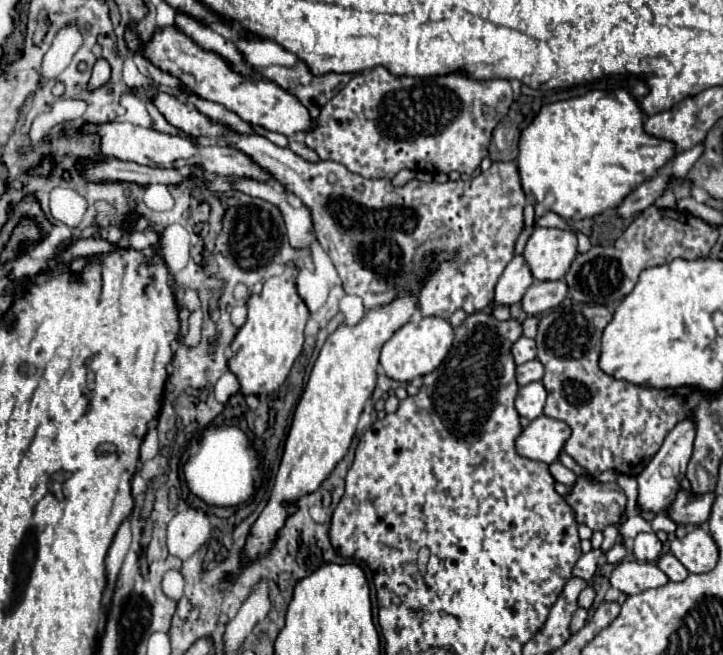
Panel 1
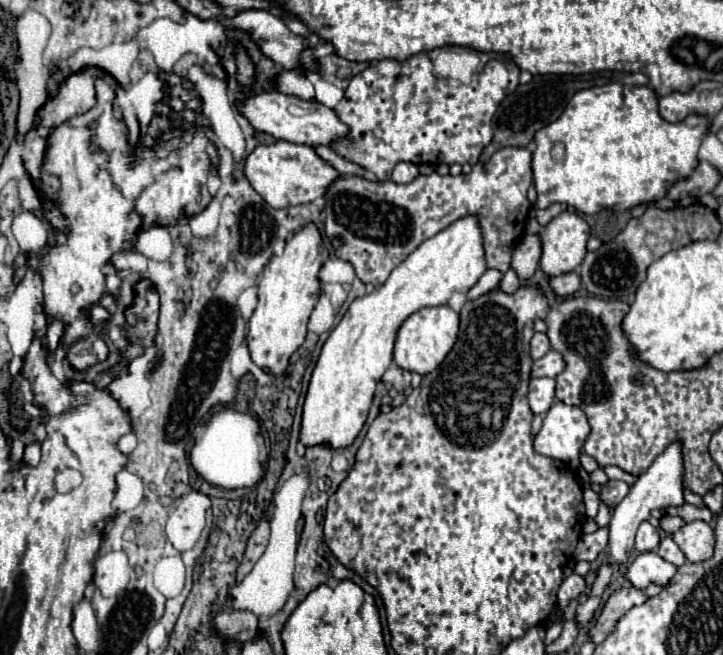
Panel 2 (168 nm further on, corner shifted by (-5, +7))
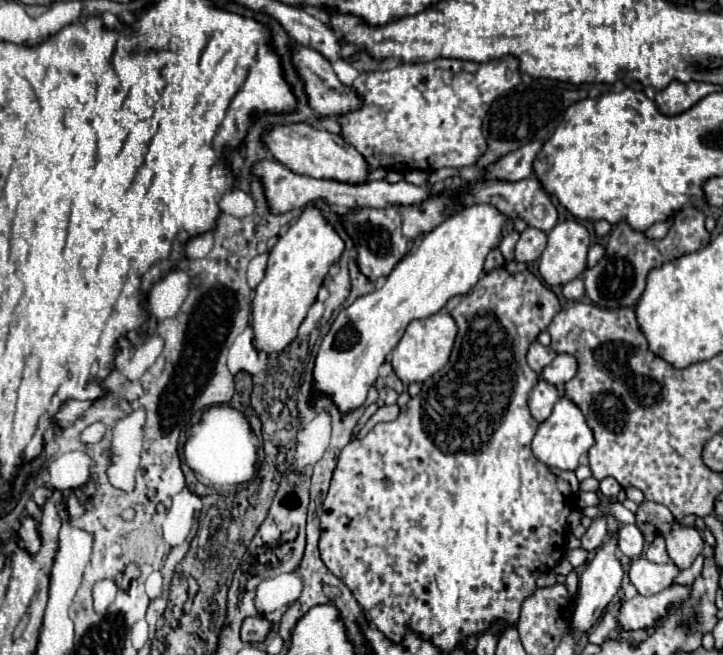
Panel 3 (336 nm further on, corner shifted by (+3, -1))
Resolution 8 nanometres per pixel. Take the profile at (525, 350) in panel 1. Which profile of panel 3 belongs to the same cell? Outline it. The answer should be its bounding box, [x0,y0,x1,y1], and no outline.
[528,342,556,374]

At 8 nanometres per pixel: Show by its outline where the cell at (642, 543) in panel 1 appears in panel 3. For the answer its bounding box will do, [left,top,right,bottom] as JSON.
[618,524,644,558]

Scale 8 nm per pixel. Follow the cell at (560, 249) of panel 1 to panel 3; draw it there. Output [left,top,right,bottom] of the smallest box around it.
[540,220,590,286]

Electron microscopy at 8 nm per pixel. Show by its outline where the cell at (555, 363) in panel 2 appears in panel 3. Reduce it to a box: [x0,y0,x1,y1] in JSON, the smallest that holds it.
[540,354,576,384]

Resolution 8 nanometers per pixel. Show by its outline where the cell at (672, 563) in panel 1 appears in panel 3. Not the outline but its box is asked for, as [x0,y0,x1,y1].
[646,536,670,564]

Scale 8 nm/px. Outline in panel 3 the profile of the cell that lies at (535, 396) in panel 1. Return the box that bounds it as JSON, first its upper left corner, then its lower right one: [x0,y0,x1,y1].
[530,380,560,422]

